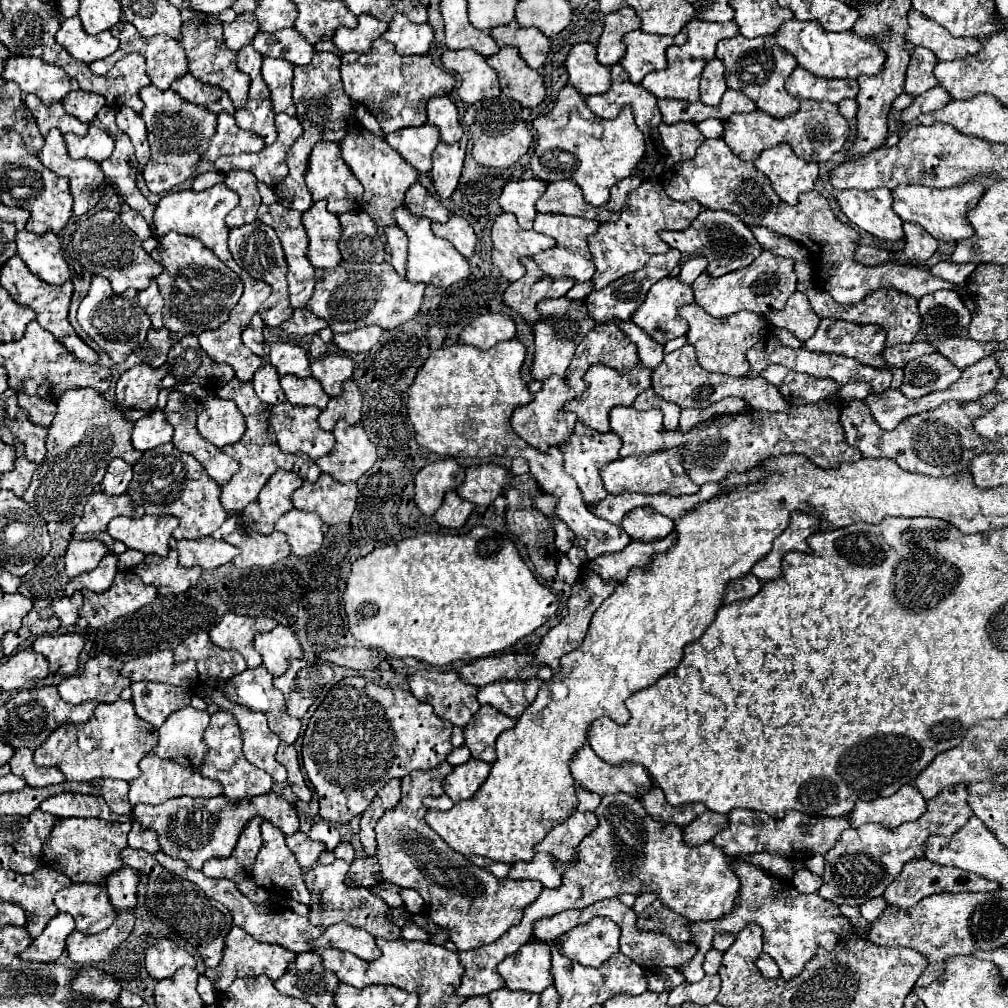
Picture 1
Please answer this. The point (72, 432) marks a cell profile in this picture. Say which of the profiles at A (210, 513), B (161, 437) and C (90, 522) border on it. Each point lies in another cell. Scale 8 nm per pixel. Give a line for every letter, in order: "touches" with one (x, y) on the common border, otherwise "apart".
A: touches (138, 459)
B: touches (131, 440)
C: touches (86, 502)

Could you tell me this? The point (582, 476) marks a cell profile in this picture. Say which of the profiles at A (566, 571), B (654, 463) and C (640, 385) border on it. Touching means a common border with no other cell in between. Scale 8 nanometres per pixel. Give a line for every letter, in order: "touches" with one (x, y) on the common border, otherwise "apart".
A: apart
B: touches (600, 475)
C: touches (592, 428)

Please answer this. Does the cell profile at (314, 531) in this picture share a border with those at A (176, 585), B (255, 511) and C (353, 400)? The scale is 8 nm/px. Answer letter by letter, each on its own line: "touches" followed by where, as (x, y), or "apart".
A: apart
B: touches (280, 516)
C: apart

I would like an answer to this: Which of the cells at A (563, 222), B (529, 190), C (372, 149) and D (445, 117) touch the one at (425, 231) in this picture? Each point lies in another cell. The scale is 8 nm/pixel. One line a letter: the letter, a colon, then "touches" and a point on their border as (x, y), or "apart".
A: apart
B: apart
C: touches (393, 213)
D: apart

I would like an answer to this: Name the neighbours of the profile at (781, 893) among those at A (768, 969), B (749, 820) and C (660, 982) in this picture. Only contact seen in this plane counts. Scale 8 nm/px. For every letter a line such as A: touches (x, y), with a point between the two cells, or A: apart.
A: touches (773, 961)
B: touches (737, 855)
C: touches (682, 974)

